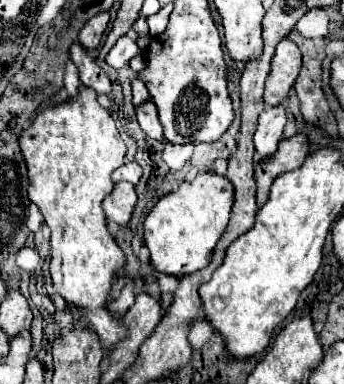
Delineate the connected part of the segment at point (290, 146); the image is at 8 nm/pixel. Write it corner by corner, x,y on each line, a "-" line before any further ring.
297,133
289,139
281,139
277,151
255,165
257,179
257,207
263,207
269,197
269,187
273,179
285,171
299,169
309,153
309,141
303,133

